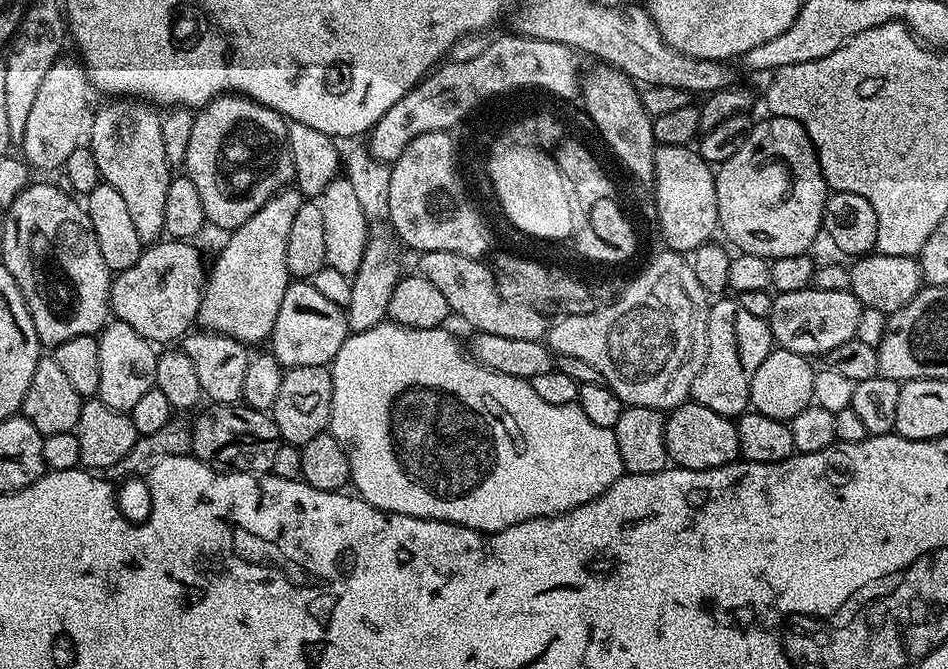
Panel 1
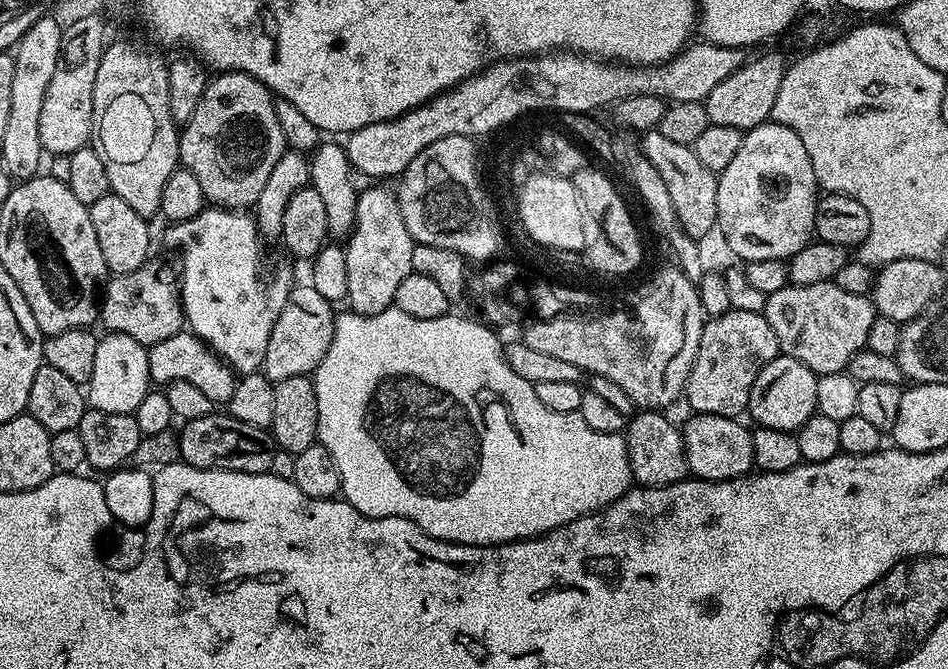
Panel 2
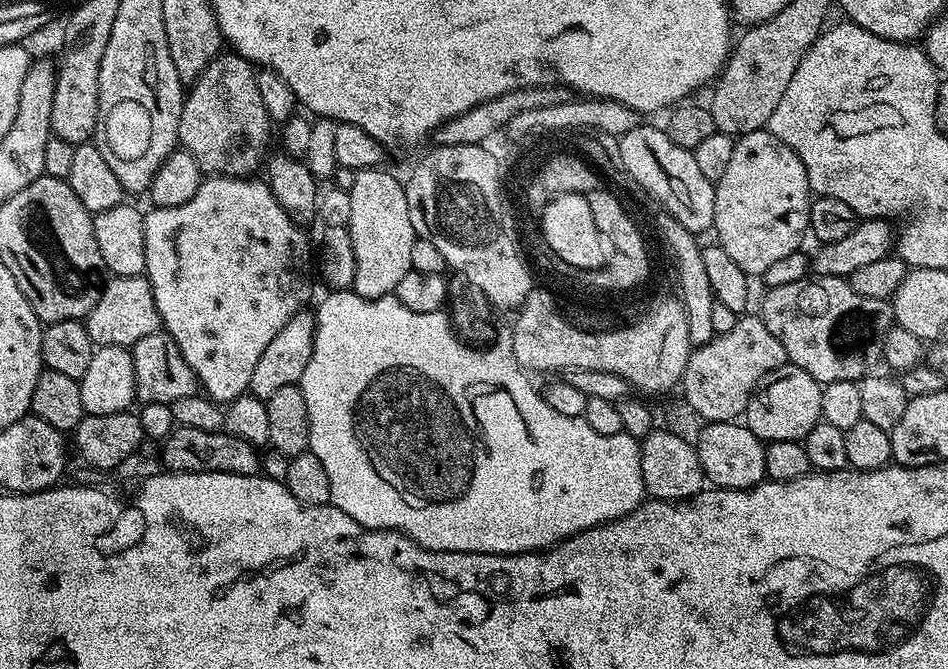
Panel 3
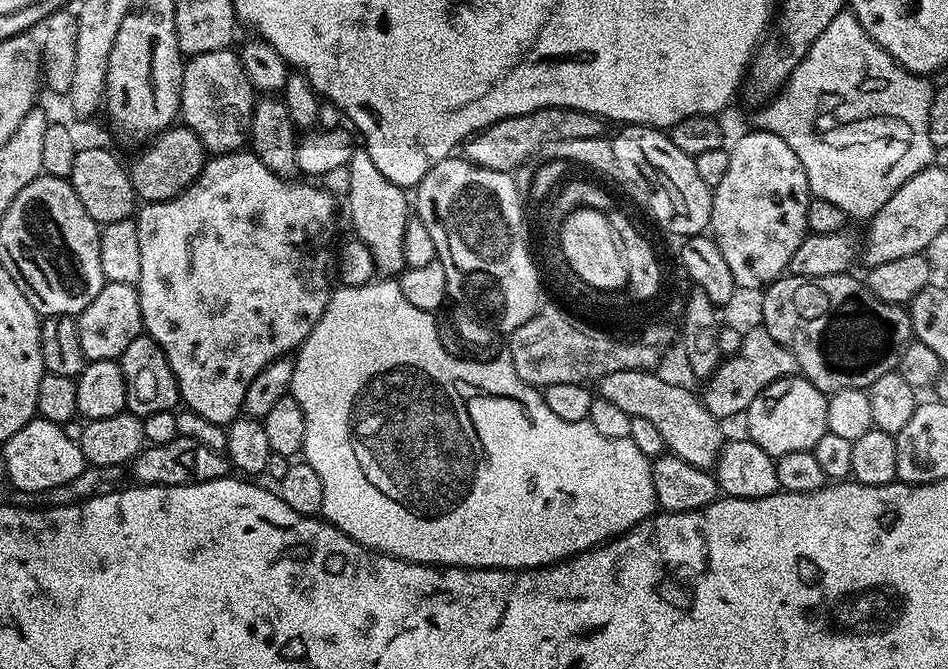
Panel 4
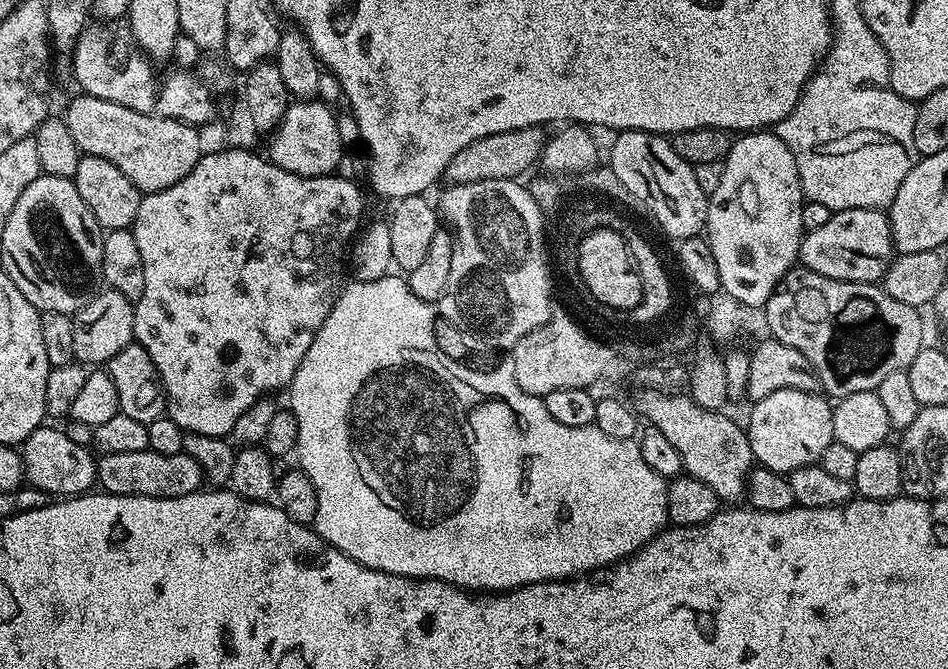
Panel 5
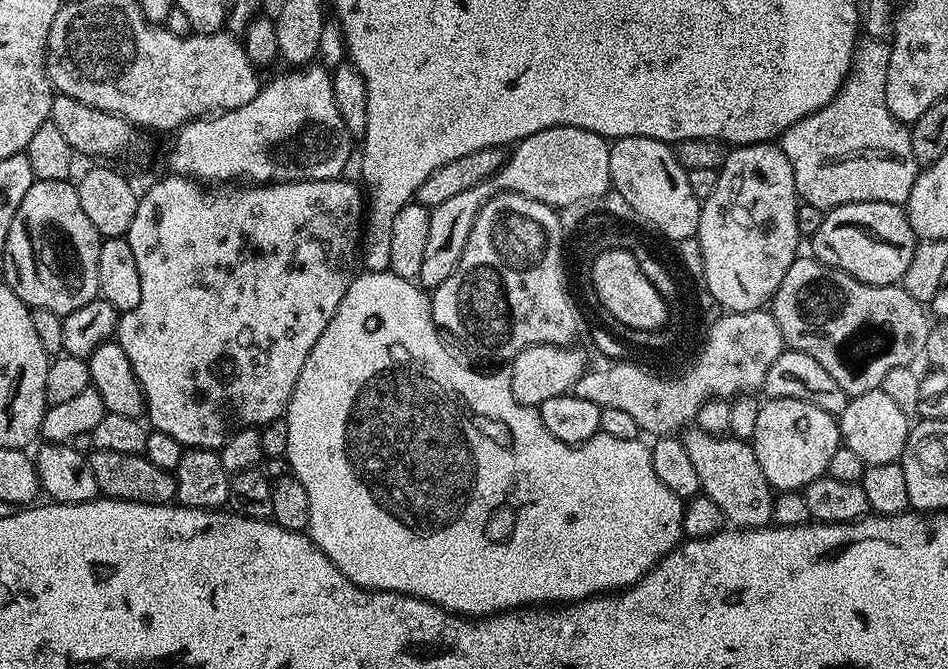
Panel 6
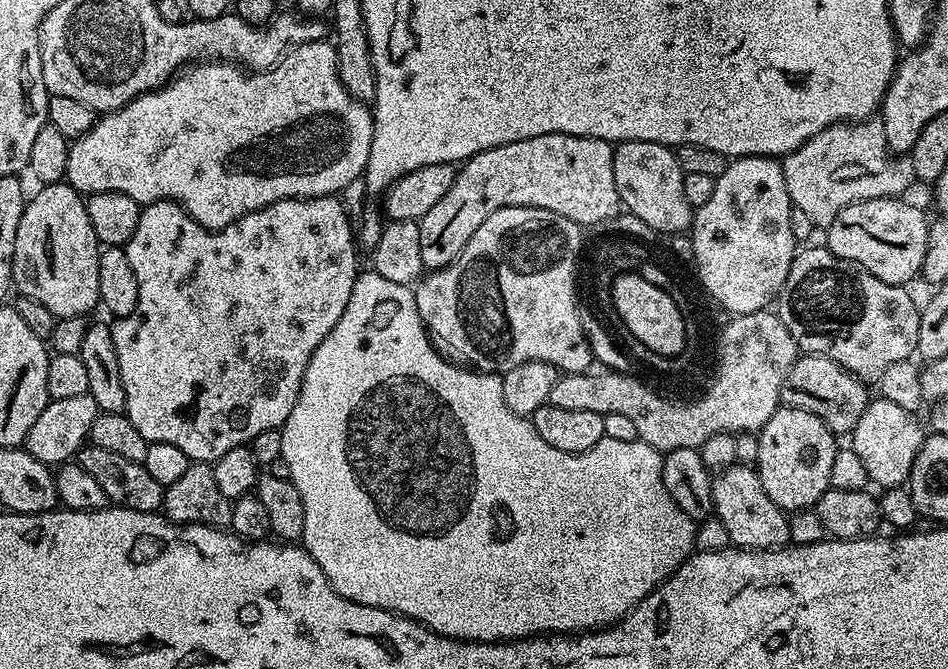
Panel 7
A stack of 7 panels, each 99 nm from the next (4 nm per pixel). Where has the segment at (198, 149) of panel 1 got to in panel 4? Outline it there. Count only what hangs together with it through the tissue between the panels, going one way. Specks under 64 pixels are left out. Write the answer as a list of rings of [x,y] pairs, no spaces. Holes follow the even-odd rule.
[[[232,48],[210,50],[185,63],[180,91],[183,127],[194,130],[205,149],[212,154],[239,152],[248,144],[248,131],[254,103],[254,90],[239,55]]]

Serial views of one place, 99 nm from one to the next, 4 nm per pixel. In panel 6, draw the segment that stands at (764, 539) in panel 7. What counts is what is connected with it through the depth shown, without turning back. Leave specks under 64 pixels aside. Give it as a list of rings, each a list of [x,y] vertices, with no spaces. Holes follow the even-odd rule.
[[[692,426],[683,433],[686,454],[690,454],[690,463],[698,474],[700,491],[714,498],[714,503],[722,509],[725,521],[737,529],[766,528],[773,523],[772,501],[774,489],[769,484],[751,443],[725,435],[712,435],[703,429]]]

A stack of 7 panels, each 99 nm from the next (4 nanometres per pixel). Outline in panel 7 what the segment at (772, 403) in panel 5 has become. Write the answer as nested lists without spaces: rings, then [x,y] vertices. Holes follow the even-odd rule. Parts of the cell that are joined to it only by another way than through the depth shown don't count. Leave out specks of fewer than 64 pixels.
[[[781,406],[762,425],[758,437],[758,456],[754,467],[762,478],[766,494],[770,494],[772,501],[788,514],[803,512],[815,506],[818,498],[822,498],[822,494],[830,486],[830,469],[834,462],[834,454],[838,451],[837,437],[828,429],[826,422],[822,422],[818,414],[810,414],[810,410]]]

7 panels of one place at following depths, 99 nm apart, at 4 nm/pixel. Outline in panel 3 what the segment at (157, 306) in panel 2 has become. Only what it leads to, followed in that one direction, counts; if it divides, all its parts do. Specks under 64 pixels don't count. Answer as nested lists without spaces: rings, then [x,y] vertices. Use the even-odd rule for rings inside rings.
[[[112,276],[101,288],[98,302],[88,311],[84,325],[93,345],[101,348],[118,346],[131,349],[138,338],[146,338],[146,334],[161,331],[160,315],[154,306],[154,294],[148,277]]]

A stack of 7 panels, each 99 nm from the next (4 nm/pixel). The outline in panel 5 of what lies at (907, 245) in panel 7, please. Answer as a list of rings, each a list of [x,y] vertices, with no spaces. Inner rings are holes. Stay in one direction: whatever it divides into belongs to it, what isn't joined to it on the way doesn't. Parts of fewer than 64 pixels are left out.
[[[879,208],[833,212],[829,221],[823,223],[818,230],[805,231],[798,257],[799,263],[814,274],[859,284],[876,284],[883,281],[893,259],[892,227],[887,211]]]

